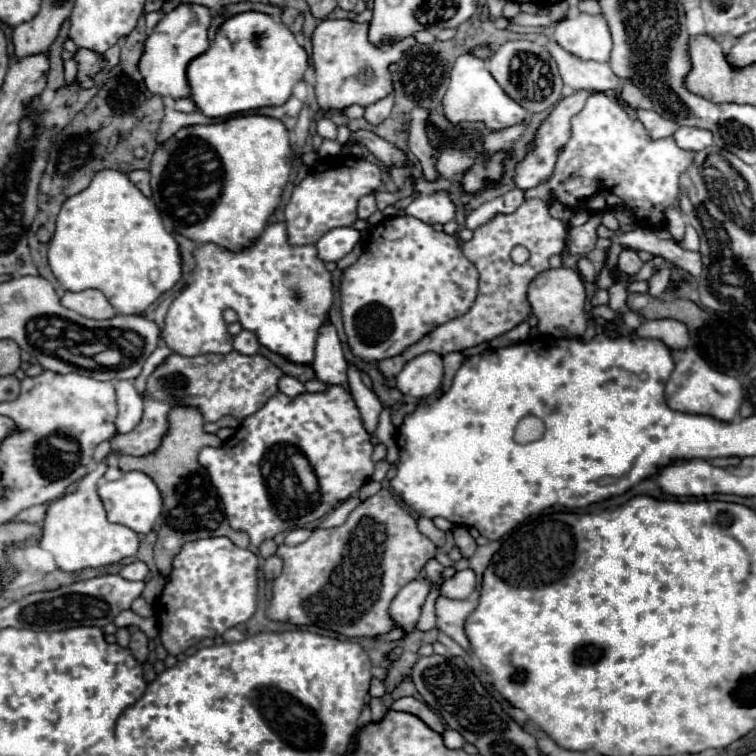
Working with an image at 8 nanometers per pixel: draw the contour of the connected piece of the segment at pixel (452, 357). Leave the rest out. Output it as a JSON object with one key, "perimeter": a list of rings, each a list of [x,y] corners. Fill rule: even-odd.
{"perimeter":[[[448,353],[444,357],[444,381],[442,381],[442,393],[446,393],[446,389],[452,385],[452,379],[454,379],[454,373],[460,369],[464,361],[464,355],[462,353]]]}

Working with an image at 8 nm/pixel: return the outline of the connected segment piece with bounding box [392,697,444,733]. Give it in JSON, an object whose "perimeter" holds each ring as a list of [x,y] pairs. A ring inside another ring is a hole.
{"perimeter":[[[400,697],[400,699],[396,699],[396,701],[392,703],[392,707],[394,707],[396,711],[408,711],[408,713],[420,717],[420,719],[422,719],[430,729],[434,729],[436,733],[444,733],[444,723],[442,723],[442,719],[440,719],[424,701],[414,699],[414,697]]]}

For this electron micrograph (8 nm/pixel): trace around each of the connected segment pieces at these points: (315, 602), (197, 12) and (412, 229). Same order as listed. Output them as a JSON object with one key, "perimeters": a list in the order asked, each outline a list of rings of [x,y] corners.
{"perimeters":[[[[380,489],[380,491],[378,491],[376,495],[372,495],[370,499],[362,501],[362,503],[348,515],[348,519],[346,519],[344,525],[334,527],[334,529],[316,529],[308,541],[304,541],[304,543],[300,543],[300,545],[294,545],[294,547],[290,547],[290,545],[278,545],[276,555],[284,561],[284,567],[282,567],[280,577],[278,577],[278,579],[274,581],[274,585],[272,585],[272,599],[270,599],[270,605],[268,605],[268,609],[266,609],[266,617],[268,617],[268,619],[286,621],[286,623],[292,623],[292,625],[296,625],[296,627],[316,625],[316,627],[322,627],[322,629],[328,629],[328,631],[336,631],[336,633],[346,635],[346,637],[374,637],[374,635],[378,635],[378,633],[380,633],[380,635],[382,635],[382,633],[388,633],[388,631],[394,627],[392,621],[390,621],[390,617],[388,617],[388,605],[390,605],[390,601],[394,599],[394,595],[396,595],[404,585],[408,585],[410,581],[414,581],[414,579],[420,575],[420,571],[422,571],[422,567],[426,565],[426,561],[430,561],[430,559],[436,555],[436,545],[416,529],[416,519],[394,499],[394,495],[392,495],[388,489]]],[[[178,5],[170,13],[162,15],[154,33],[148,35],[142,51],[142,61],[138,63],[138,69],[144,77],[144,85],[150,93],[162,97],[170,95],[174,99],[190,95],[190,87],[186,81],[186,65],[208,49],[210,21],[210,9],[204,5]]],[[[396,215],[378,223],[370,229],[364,253],[350,265],[342,275],[340,299],[342,299],[342,319],[348,343],[356,357],[376,363],[380,359],[402,353],[406,347],[420,341],[426,333],[434,331],[438,325],[466,315],[474,305],[478,295],[478,271],[464,257],[456,237],[438,233],[430,225],[408,217]]]]}

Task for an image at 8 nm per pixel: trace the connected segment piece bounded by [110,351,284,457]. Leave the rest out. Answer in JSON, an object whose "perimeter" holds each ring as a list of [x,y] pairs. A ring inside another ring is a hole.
{"perimeter":[[[232,351],[228,355],[198,355],[198,357],[184,357],[184,355],[170,355],[160,363],[154,373],[146,381],[144,393],[144,415],[136,429],[124,435],[112,437],[112,453],[114,455],[132,455],[144,457],[146,453],[154,453],[166,435],[170,423],[166,421],[170,409],[174,405],[194,405],[204,421],[218,421],[220,417],[236,417],[246,419],[248,415],[256,413],[274,393],[278,393],[278,381],[284,373],[264,355],[242,355]]]}

